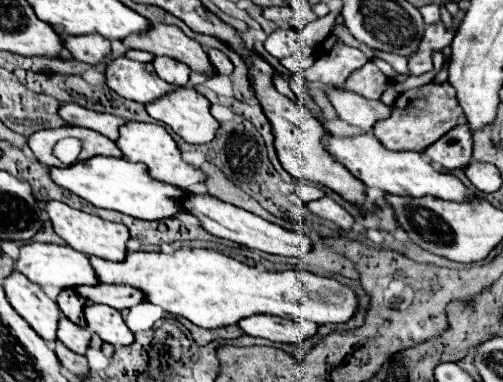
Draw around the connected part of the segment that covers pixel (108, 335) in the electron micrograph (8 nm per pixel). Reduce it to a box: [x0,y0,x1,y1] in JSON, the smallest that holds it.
[85,304,133,346]

